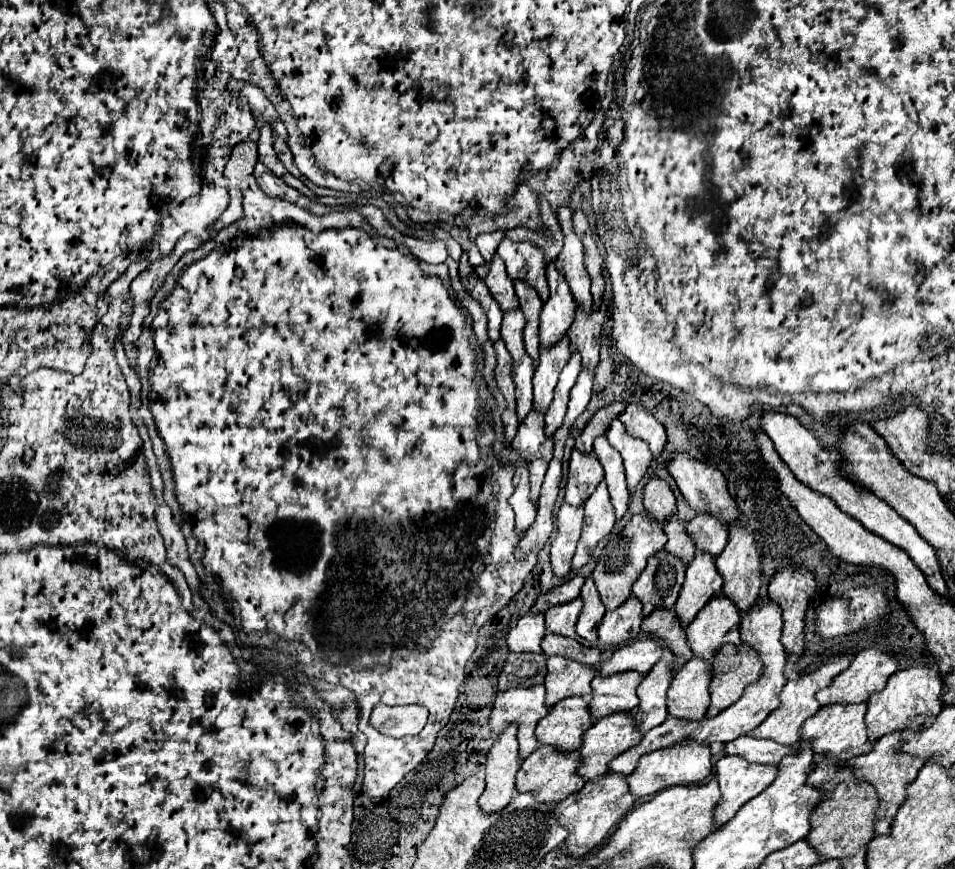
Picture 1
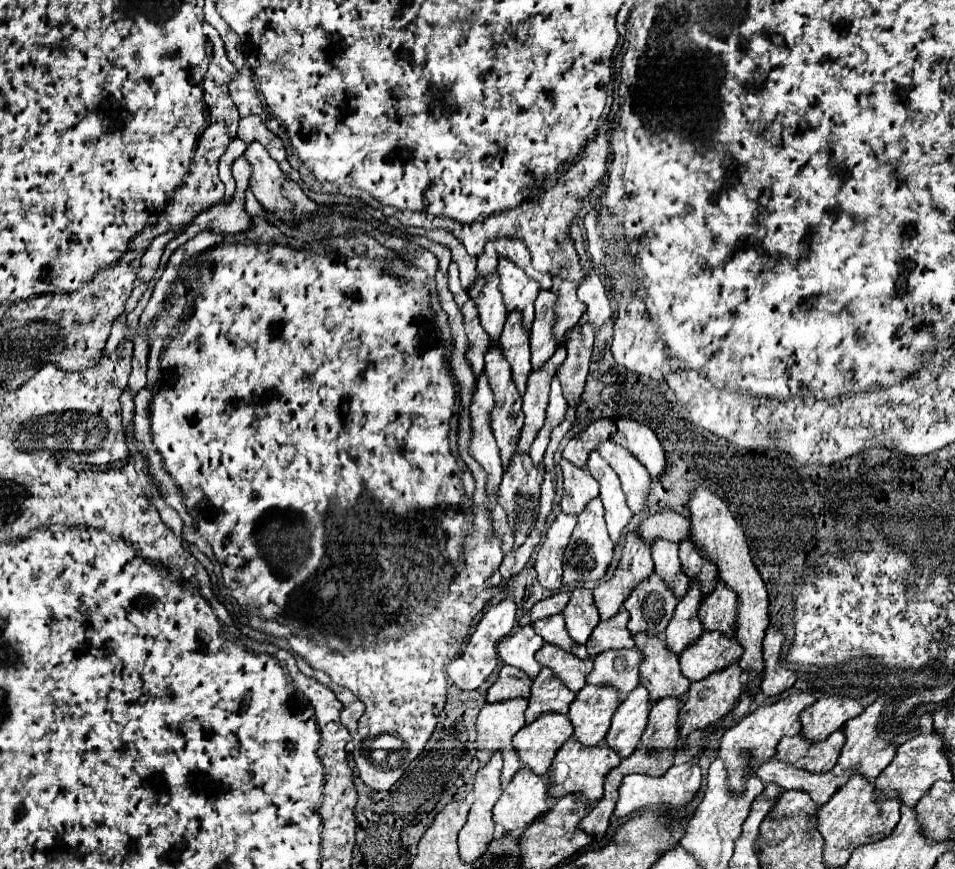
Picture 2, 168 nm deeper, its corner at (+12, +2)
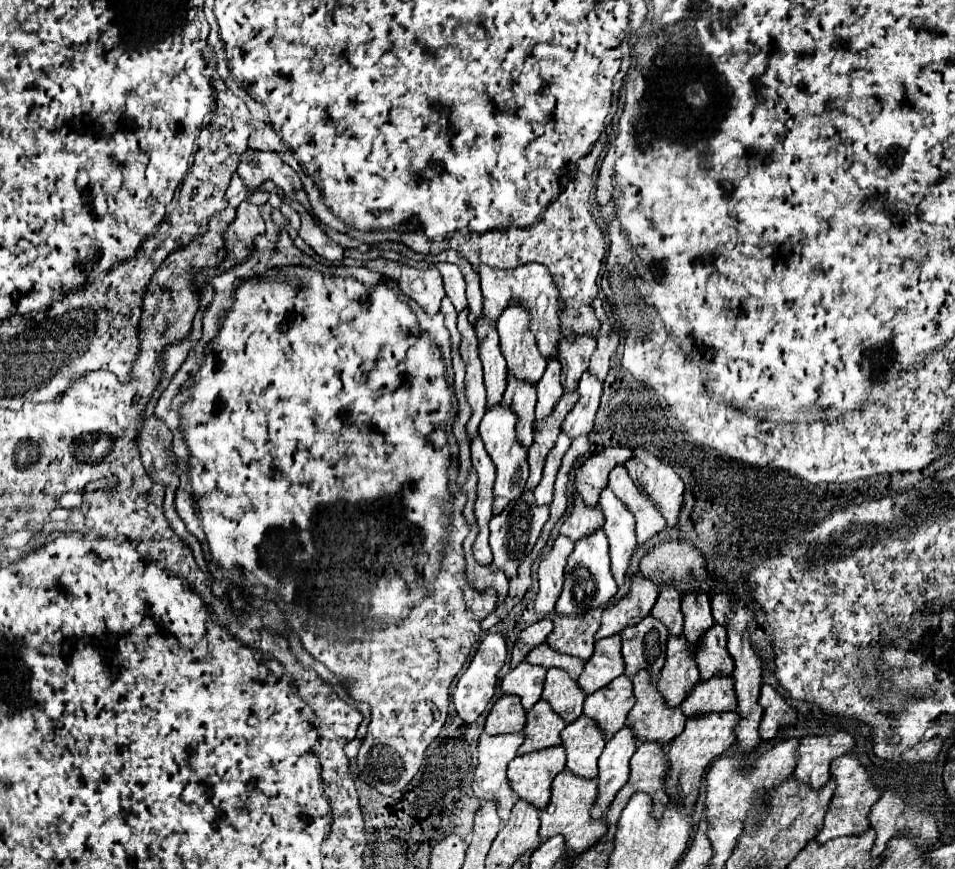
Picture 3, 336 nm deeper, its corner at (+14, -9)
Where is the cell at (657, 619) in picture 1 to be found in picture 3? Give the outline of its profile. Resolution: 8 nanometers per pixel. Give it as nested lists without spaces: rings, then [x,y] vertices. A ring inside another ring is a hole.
[[[641,669],[633,675],[633,691],[637,701],[627,717],[627,723],[633,727],[639,741],[667,743],[683,731],[687,719],[685,713],[681,707],[669,707],[665,703],[649,671]]]

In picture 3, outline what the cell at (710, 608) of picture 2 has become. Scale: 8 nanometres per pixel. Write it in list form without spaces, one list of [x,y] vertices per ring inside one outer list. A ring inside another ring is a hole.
[[[713,625],[705,635],[701,635],[697,647],[695,647],[695,659],[699,665],[701,679],[709,679],[713,675],[729,675],[733,671],[733,659],[727,651],[727,637],[725,627]]]

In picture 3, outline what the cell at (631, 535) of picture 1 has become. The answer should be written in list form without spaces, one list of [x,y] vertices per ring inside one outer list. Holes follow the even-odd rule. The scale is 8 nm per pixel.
[[[641,573],[631,575],[629,593],[619,599],[615,605],[609,605],[601,613],[601,627],[595,639],[611,637],[621,633],[623,627],[641,621],[657,601],[657,585],[649,583]]]

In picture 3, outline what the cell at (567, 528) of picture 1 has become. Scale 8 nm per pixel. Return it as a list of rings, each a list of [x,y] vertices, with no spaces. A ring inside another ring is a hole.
[[[559,535],[551,551],[539,563],[539,569],[537,569],[539,591],[535,597],[535,609],[543,615],[555,609],[555,603],[563,587],[563,569],[571,551],[573,551],[573,541],[565,539],[565,535]]]

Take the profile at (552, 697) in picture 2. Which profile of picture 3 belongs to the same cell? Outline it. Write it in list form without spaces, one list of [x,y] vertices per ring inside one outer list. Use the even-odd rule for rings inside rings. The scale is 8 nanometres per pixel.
[[[539,699],[533,709],[527,711],[527,725],[523,729],[525,743],[519,747],[519,755],[561,743],[559,733],[565,725],[567,723],[555,715],[549,703],[545,703],[545,699]]]

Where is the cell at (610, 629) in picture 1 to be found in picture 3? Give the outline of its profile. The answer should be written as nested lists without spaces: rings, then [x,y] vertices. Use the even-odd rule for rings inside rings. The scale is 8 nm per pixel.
[[[611,635],[595,643],[595,653],[589,661],[585,661],[585,671],[581,673],[577,683],[589,695],[609,685],[621,673],[625,673],[621,655],[621,635]]]

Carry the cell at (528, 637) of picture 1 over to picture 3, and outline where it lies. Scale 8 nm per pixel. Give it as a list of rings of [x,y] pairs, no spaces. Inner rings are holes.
[[[521,661],[515,669],[509,669],[509,673],[501,677],[501,691],[519,695],[525,711],[529,711],[533,703],[537,703],[541,697],[545,673],[547,671],[543,667],[529,665],[529,661]]]

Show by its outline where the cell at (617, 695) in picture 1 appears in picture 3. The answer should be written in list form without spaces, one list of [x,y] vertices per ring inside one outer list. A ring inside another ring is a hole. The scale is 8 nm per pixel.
[[[581,715],[561,731],[561,743],[567,751],[567,767],[575,775],[597,777],[597,759],[605,747],[605,735],[597,721]]]

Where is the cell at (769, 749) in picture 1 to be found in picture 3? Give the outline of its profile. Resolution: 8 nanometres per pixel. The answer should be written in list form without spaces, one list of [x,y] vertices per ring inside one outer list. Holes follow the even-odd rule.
[[[855,753],[841,755],[835,759],[831,763],[830,773],[836,781],[836,788],[824,817],[823,829],[817,835],[819,843],[825,843],[825,841],[839,837],[839,835],[857,835],[857,833],[865,831],[869,827],[867,815],[881,795],[881,791],[873,783],[871,773],[867,771],[867,767],[859,761],[859,757]]]

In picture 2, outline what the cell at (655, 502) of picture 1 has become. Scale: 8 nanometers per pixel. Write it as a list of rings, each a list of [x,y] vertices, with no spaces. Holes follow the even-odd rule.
[[[663,510],[641,522],[639,536],[649,544],[655,544],[655,540],[659,540],[659,538],[679,544],[691,536],[691,522],[687,518],[683,518],[681,514],[677,516],[671,510]]]

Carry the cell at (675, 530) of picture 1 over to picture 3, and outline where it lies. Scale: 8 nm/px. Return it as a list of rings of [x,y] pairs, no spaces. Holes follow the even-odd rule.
[[[659,587],[659,597],[651,613],[669,627],[671,635],[683,633],[683,615],[679,605],[681,605],[681,593],[675,587]]]

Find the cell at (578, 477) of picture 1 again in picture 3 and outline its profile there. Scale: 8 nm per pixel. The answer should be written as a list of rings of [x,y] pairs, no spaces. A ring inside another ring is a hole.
[[[573,493],[573,511],[561,525],[561,535],[567,535],[571,541],[577,541],[595,529],[603,527],[603,513],[599,507],[585,507],[583,499]]]

